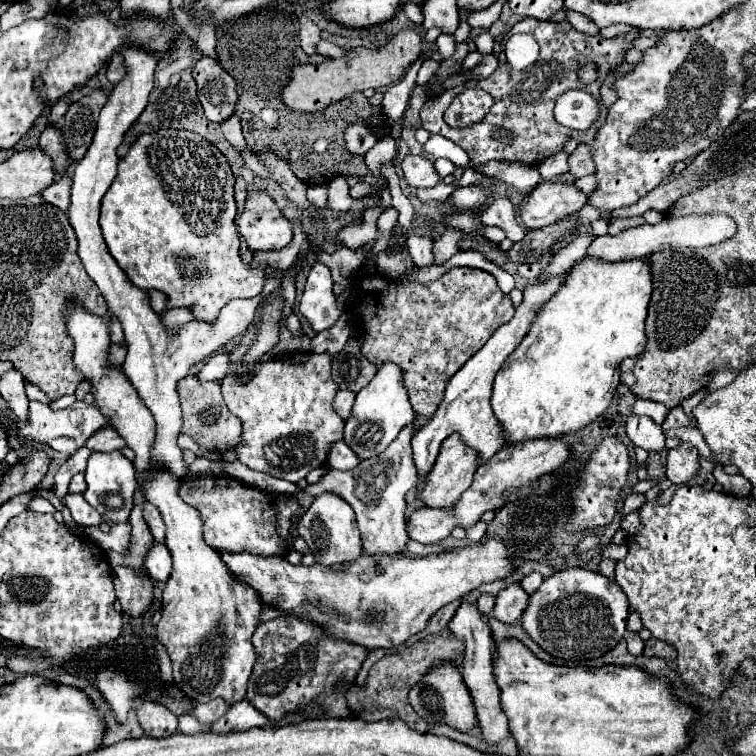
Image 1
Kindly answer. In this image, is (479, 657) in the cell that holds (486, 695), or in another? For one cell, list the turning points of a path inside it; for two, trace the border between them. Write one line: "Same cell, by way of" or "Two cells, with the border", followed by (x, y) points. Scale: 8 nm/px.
Same cell, by way of (478, 676)

